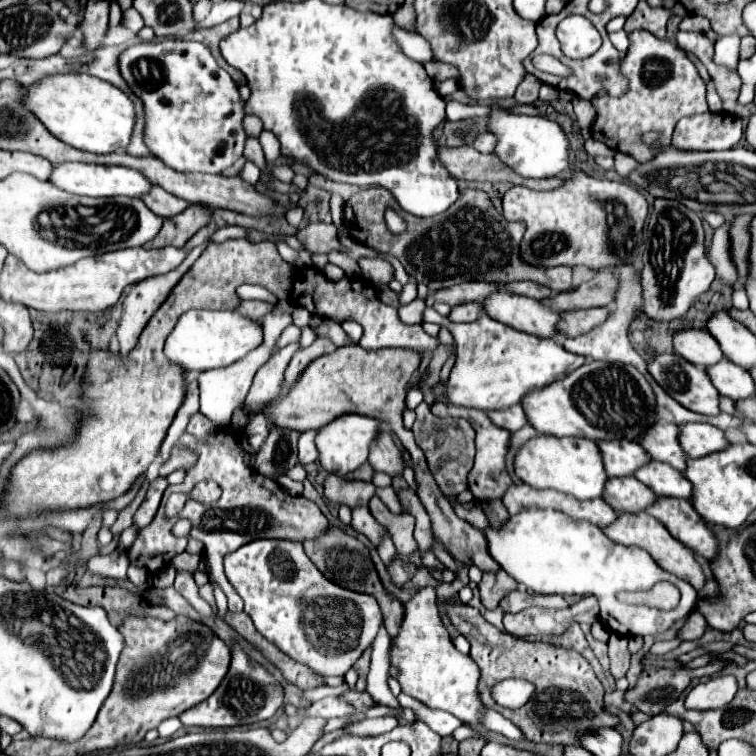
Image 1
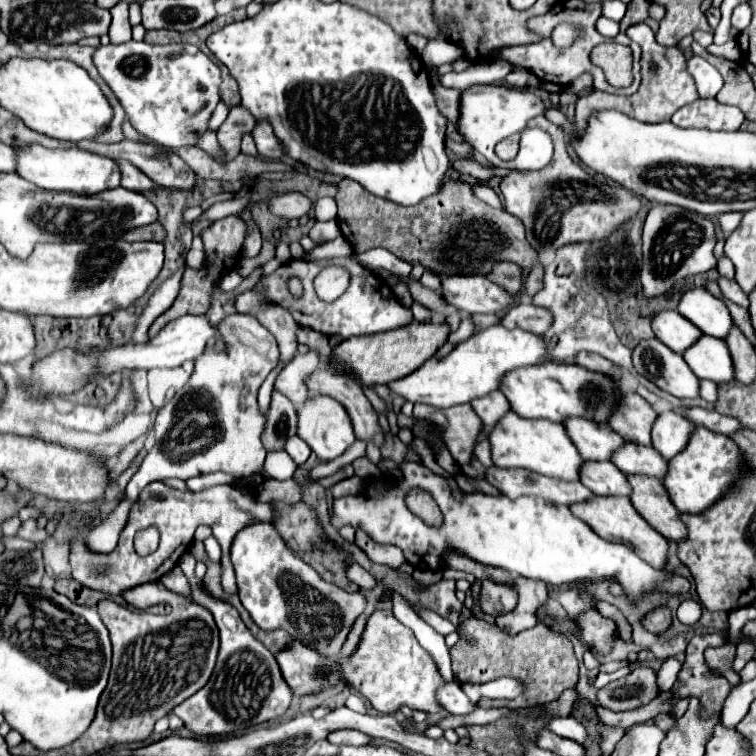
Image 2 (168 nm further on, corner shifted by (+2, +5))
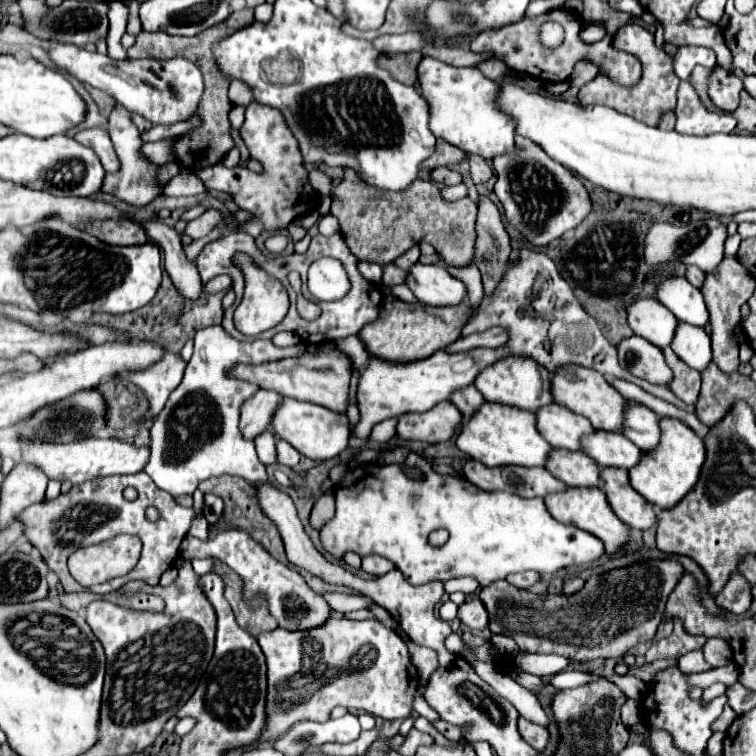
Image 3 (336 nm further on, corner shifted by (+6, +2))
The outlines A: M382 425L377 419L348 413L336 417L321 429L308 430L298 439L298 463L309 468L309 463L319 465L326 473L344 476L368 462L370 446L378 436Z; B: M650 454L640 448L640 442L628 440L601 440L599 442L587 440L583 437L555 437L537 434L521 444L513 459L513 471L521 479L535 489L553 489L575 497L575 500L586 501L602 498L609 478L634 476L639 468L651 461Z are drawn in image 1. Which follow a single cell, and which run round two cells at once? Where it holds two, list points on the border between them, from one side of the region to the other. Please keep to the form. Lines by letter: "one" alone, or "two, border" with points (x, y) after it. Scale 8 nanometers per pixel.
A: two, border (316, 430), (313, 440), (318, 453), (317, 464)
B: two, border (597, 443), (603, 468), (609, 477)

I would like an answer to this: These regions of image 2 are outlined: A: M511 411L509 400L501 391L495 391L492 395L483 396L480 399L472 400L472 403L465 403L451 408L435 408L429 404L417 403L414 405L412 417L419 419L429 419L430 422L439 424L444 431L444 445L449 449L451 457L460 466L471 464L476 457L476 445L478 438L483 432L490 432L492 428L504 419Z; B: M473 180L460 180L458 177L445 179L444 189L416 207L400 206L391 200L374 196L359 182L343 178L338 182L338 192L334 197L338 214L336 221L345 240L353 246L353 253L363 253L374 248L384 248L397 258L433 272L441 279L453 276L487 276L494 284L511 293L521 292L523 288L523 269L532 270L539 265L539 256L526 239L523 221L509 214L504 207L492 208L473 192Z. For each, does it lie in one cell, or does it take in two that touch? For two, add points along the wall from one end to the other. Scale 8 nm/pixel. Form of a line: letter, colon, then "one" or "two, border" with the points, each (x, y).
A: two, border (471, 403), (470, 406), (482, 422), (484, 431)
B: two, border (522, 269), (516, 263), (509, 261), (498, 262), (491, 268), (487, 276)

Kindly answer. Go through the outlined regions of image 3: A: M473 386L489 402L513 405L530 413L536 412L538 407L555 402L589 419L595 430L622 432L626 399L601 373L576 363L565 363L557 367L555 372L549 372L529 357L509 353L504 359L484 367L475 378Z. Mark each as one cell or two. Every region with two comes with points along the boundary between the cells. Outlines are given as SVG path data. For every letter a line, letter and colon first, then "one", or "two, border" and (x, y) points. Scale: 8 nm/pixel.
A: two, border (550, 372), (548, 380), (553, 401)

